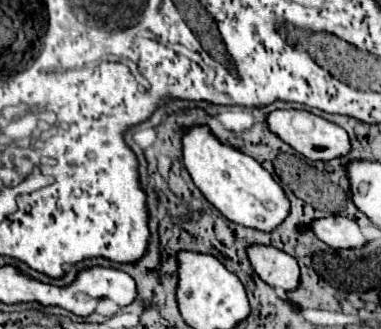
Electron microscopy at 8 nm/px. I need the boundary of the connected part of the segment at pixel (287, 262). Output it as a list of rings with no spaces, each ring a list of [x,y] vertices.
[[[266,245],[248,247],[248,257],[262,281],[278,291],[294,291],[300,283],[300,267],[292,255]]]

